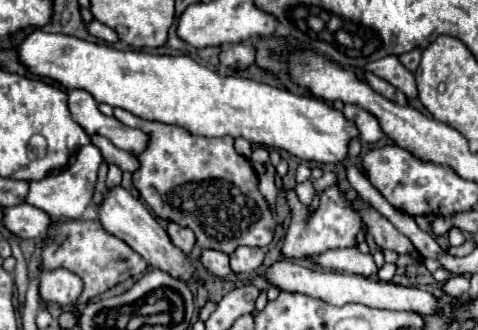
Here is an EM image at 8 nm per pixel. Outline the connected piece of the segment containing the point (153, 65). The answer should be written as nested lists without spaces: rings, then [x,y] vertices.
[[[36,29],[22,43],[16,45],[18,61],[34,75],[48,77],[58,81],[64,89],[84,89],[98,103],[106,103],[110,107],[120,107],[130,111],[136,117],[158,121],[166,125],[184,127],[190,135],[202,137],[244,137],[254,145],[284,149],[290,155],[302,161],[318,161],[318,163],[338,163],[344,161],[348,151],[348,141],[358,137],[358,131],[352,121],[348,121],[340,111],[332,109],[326,101],[314,97],[292,95],[284,89],[276,89],[264,83],[256,83],[252,79],[242,77],[220,77],[204,65],[198,65],[188,55],[150,55],[144,51],[120,51],[108,45],[90,43],[84,39],[76,39],[62,33],[44,33]]]

